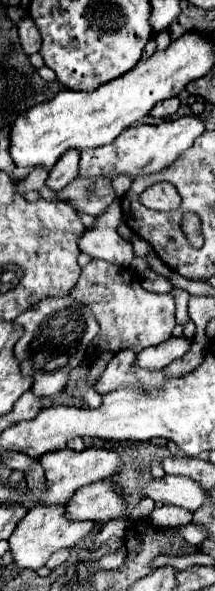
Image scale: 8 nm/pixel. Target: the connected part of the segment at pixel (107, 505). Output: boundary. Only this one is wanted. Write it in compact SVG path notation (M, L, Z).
M96 481L80 487L74 497L68 499L66 517L74 521L110 521L124 517L124 501L114 491L112 481Z

